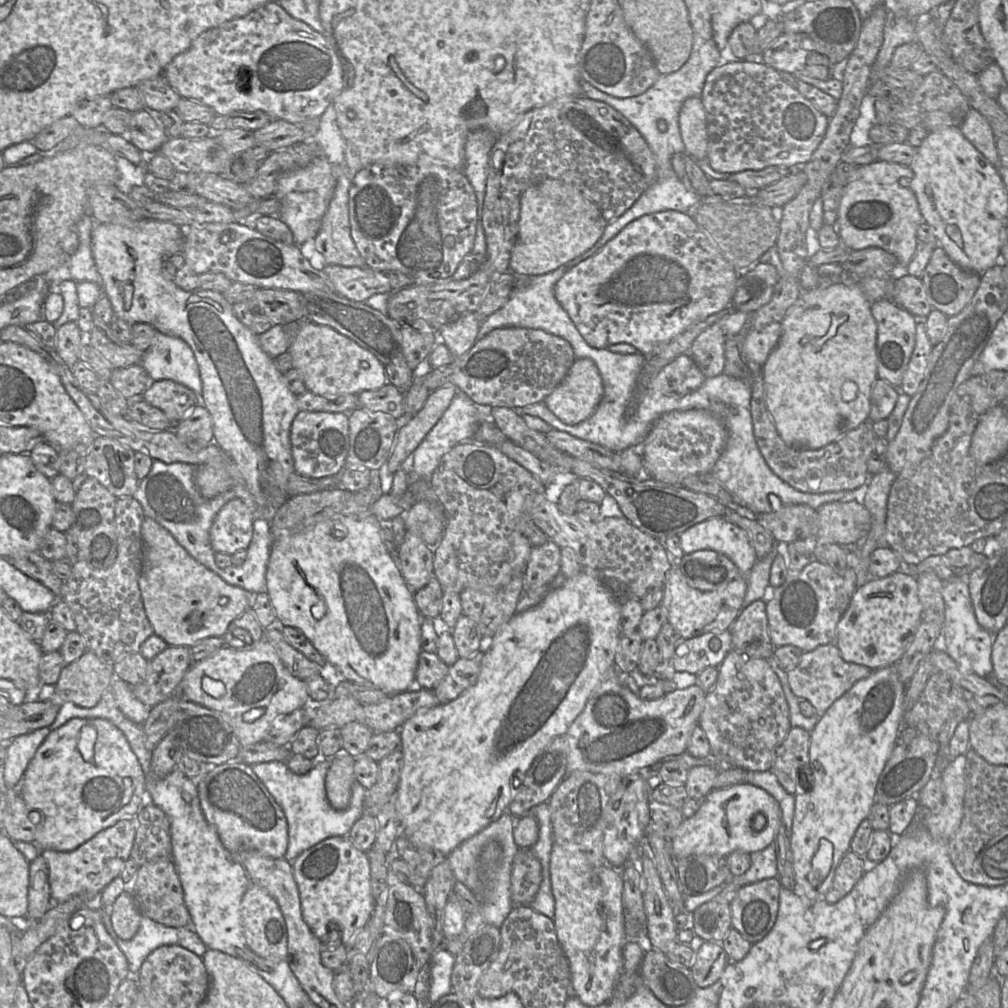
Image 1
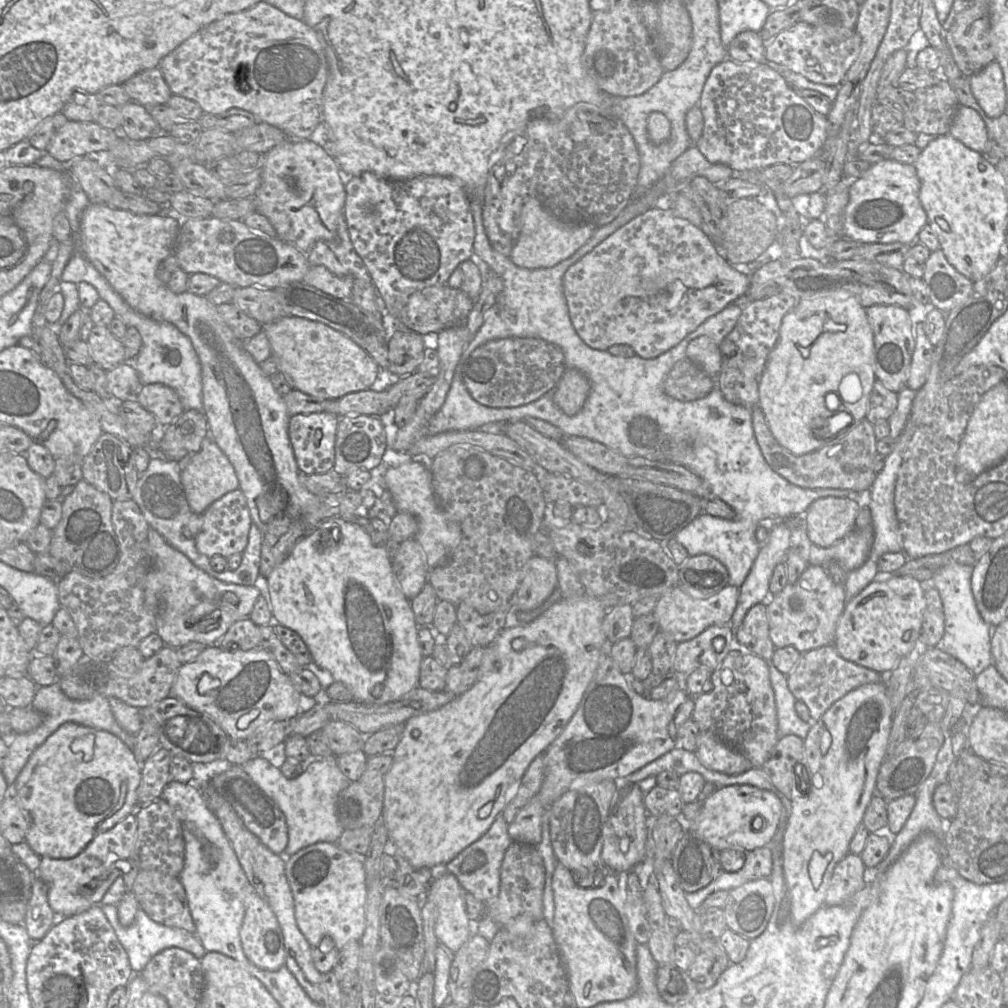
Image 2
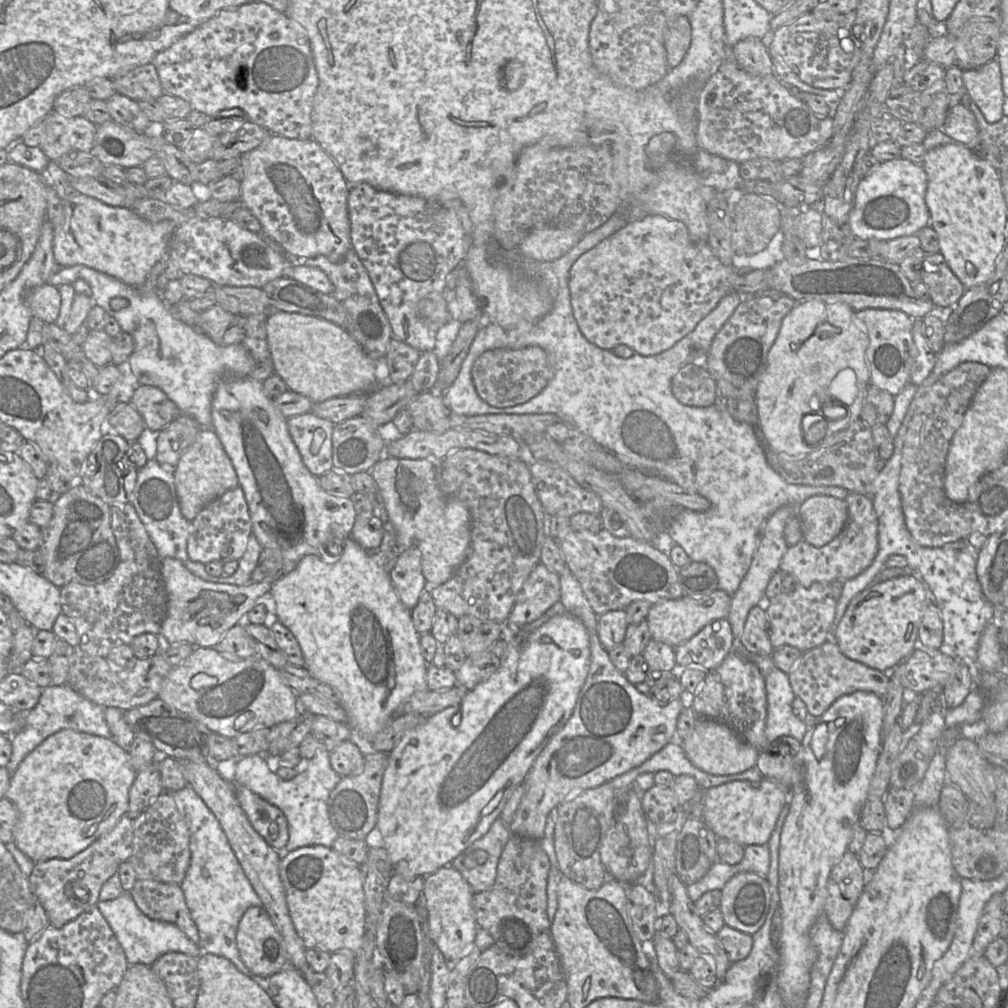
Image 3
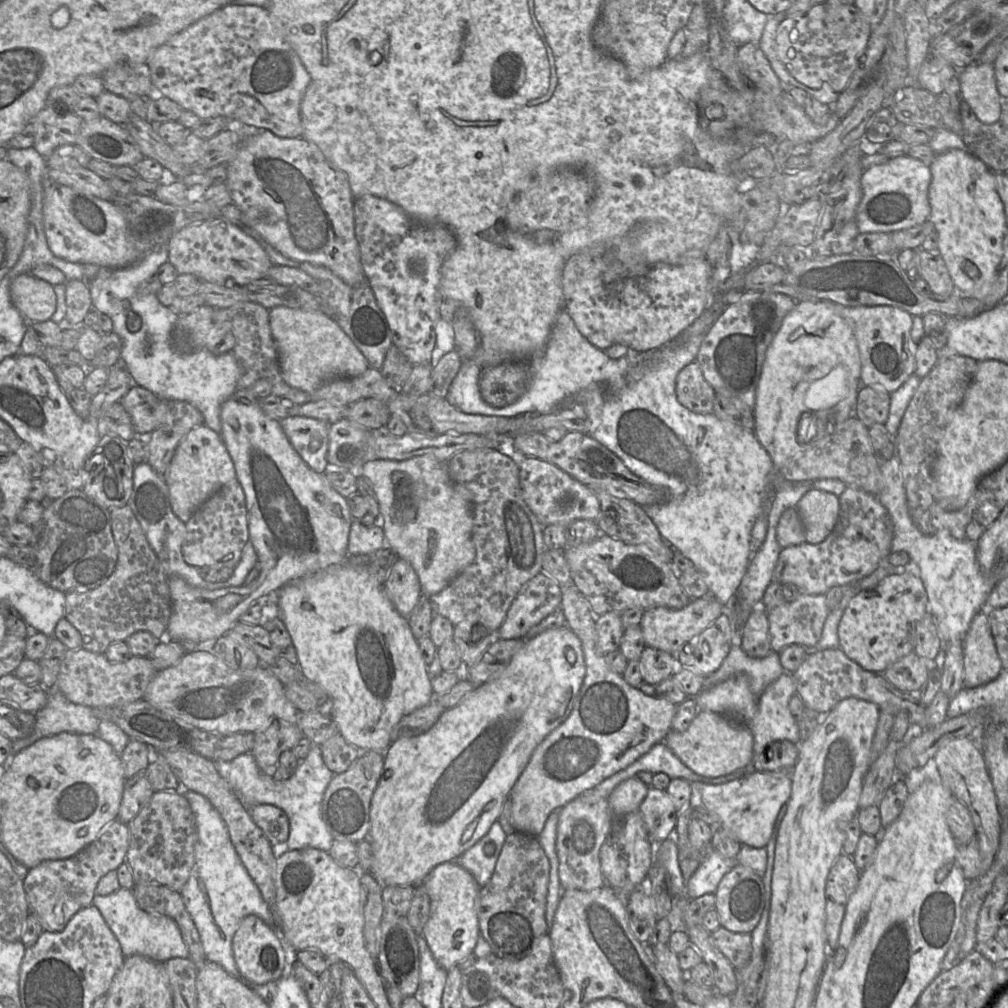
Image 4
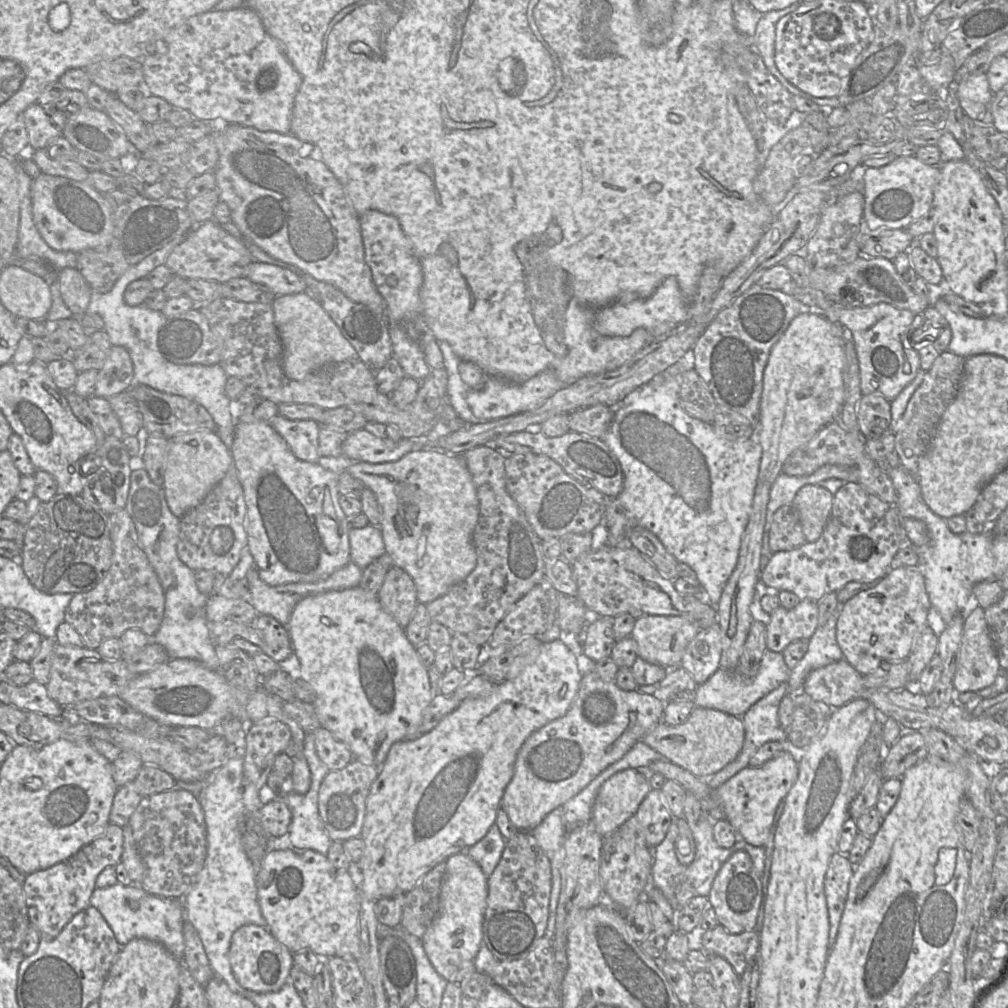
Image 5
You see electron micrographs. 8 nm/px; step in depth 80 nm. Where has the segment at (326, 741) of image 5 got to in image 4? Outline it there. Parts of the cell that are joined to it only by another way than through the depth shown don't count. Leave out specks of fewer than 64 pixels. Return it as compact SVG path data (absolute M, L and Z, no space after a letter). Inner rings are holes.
M340 733L321 744L320 749L325 765L333 774L340 774L348 770L361 752L350 745Z

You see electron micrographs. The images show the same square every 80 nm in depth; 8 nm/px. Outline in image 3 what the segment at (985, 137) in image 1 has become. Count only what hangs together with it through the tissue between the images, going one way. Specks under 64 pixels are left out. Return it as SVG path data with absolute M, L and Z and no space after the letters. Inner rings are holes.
M954 101L947 113L943 130L956 142L970 149L975 145L979 128L974 114L959 101Z

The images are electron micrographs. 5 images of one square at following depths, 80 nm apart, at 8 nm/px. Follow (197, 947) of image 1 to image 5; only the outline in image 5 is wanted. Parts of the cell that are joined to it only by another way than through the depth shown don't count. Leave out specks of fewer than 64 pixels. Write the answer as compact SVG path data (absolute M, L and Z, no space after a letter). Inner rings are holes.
M117 882L107 888L95 888L90 899L90 905L95 907L105 918L120 946L126 945L135 938L144 938L161 944L175 958L183 958L185 949L183 925L186 918L181 899L152 895L139 884L125 886ZM130 900L139 902L137 910L130 908Z

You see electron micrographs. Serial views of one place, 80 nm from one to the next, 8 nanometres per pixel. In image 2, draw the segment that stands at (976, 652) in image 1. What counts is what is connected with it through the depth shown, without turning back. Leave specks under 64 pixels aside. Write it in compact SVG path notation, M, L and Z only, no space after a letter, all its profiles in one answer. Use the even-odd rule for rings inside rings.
M951 563L941 567L926 585L934 586L944 610L944 634L936 647L955 657L975 676L992 664L992 629L981 617L971 589L973 566Z

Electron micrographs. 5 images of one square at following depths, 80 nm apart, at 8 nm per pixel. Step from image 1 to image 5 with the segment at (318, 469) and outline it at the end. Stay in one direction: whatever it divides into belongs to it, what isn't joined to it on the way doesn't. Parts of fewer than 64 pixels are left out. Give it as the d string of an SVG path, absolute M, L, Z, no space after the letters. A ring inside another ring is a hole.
M277 415L268 422L283 437L293 454L300 460L319 463L318 435L321 424L315 420L291 420Z

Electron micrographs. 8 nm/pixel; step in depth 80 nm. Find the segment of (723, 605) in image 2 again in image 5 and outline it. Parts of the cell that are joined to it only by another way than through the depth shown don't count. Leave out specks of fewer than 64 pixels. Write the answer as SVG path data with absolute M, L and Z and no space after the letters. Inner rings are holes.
M644 615L636 619L630 636L638 645L637 654L639 658L669 670L680 666L689 642L699 630L698 624L692 618L674 615Z

